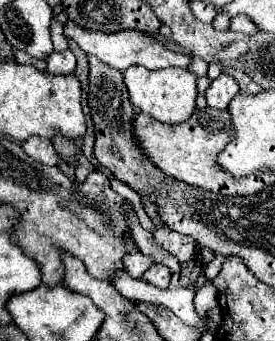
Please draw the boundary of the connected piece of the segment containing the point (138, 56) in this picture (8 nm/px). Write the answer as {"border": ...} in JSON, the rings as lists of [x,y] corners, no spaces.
{"border":[[[68,20],[64,24],[64,36],[66,36],[66,40],[74,40],[84,54],[94,54],[104,64],[108,64],[120,72],[124,72],[130,66],[138,66],[138,64],[148,68],[148,70],[158,70],[158,68],[168,68],[168,66],[186,68],[190,64],[188,56],[166,50],[158,38],[154,38],[150,34],[142,34],[138,30],[136,32],[134,30],[122,30],[122,32],[114,32],[114,34],[104,34],[104,32],[84,30],[78,24],[74,24],[72,20]]]}

